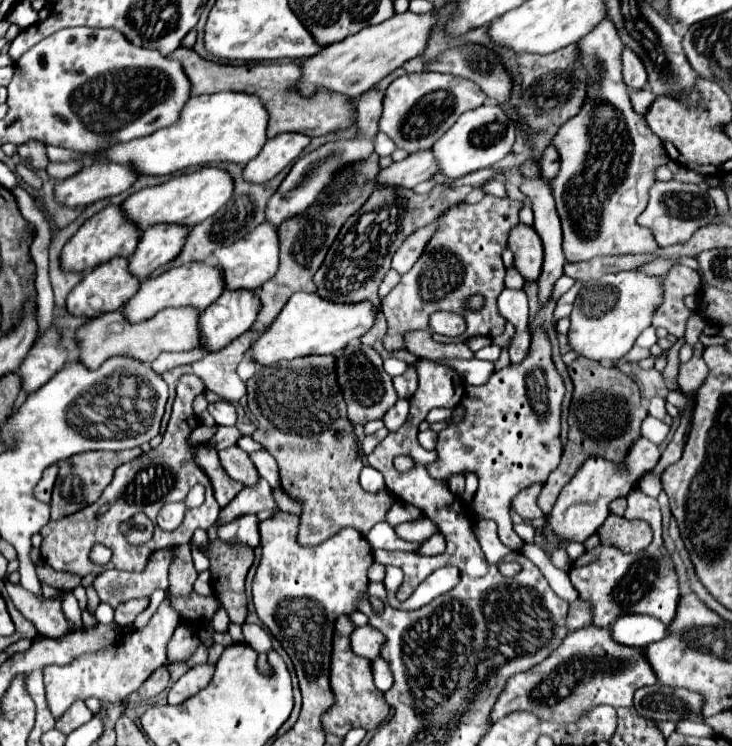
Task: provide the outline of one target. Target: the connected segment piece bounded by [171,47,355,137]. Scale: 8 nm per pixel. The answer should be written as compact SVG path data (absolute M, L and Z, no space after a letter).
M179 47L175 53L171 53L171 57L183 63L183 69L193 85L193 95L217 93L217 91L257 93L269 111L267 137L275 137L277 133L285 133L285 131L303 133L307 137L323 137L327 133L349 129L355 123L351 97L329 89L319 89L311 97L299 95L297 81L301 79L301 69L289 61L271 61L263 65L259 61L253 61L249 63L249 67L247 65L233 67L233 65L219 65L213 61L205 61L193 49L187 47Z

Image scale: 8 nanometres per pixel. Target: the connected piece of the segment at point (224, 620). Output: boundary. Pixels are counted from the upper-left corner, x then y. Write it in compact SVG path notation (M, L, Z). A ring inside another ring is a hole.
M219 602L219 607L212 618L211 624L215 631L224 633L228 631L229 623L229 616L223 608L222 604Z

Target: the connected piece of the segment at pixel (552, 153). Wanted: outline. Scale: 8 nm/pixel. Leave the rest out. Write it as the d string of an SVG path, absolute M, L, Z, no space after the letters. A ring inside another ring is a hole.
M547 147L547 151L543 153L543 157L539 157L541 161L541 171L545 173L545 179L551 179L551 177L557 177L559 173L559 155L557 155L557 149L555 147Z

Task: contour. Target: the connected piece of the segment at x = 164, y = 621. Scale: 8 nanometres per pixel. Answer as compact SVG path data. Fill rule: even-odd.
M163 599L143 629L121 629L109 649L83 653L69 665L47 665L43 669L43 683L51 713L59 717L59 713L65 713L73 701L89 697L99 701L123 701L129 693L137 691L139 685L143 685L157 667L167 661L167 643L177 625L179 613L169 605L169 599Z

